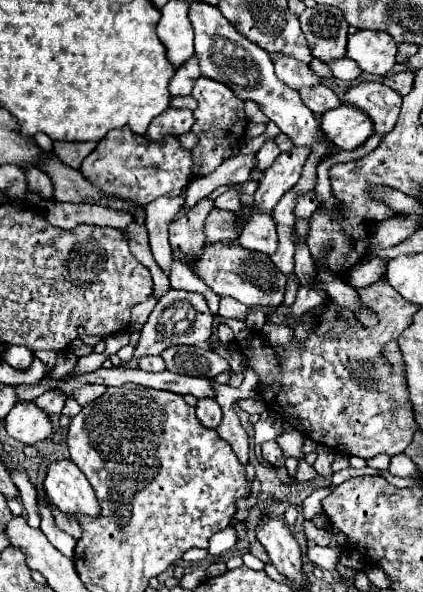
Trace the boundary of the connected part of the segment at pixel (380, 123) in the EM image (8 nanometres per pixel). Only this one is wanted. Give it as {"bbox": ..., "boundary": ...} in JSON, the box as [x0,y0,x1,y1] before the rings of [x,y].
{"bbox":[346,81,402,135],"boundary":[[[368,81],[348,89],[346,103],[366,111],[368,117],[374,121],[374,131],[386,135],[396,125],[396,119],[400,115],[402,95],[396,95],[396,91],[388,89],[382,83]]]}

